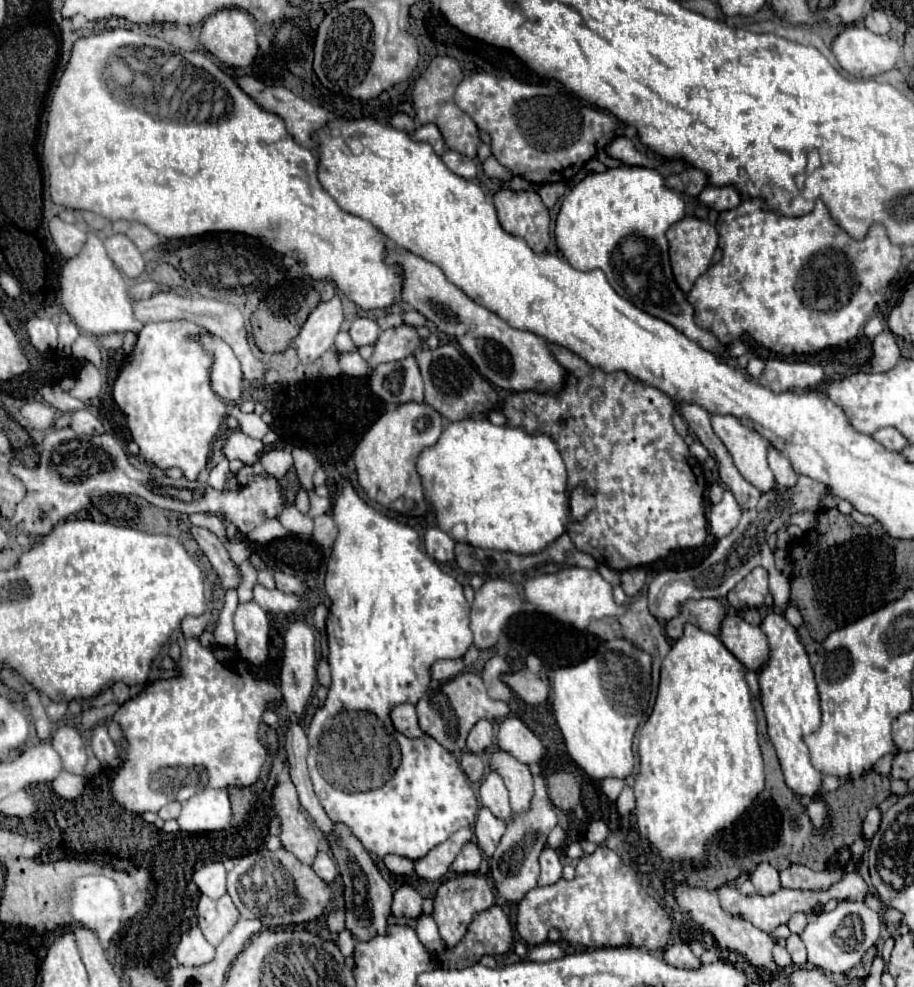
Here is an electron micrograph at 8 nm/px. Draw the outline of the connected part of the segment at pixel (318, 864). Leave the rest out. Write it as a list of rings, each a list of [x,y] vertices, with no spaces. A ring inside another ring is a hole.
[[[318,853],[312,869],[314,869],[314,873],[316,873],[324,883],[332,883],[332,881],[336,879],[336,875],[338,875],[336,865],[334,865],[334,859],[332,859],[330,853]]]

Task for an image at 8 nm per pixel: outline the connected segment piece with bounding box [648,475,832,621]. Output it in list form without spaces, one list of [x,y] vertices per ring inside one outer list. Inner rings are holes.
[[[798,475],[798,485],[792,485],[784,489],[782,493],[776,493],[772,489],[770,493],[764,493],[758,501],[758,505],[750,511],[744,511],[740,525],[724,539],[716,543],[708,559],[704,559],[696,569],[684,569],[684,571],[662,571],[658,573],[652,583],[648,585],[648,609],[650,613],[660,619],[660,621],[670,621],[670,617],[676,617],[680,613],[680,607],[690,601],[690,599],[724,599],[728,591],[742,581],[754,567],[764,567],[770,573],[770,595],[774,597],[774,607],[784,613],[790,601],[790,579],[782,577],[780,571],[774,565],[774,555],[766,543],[768,535],[784,527],[794,513],[804,513],[804,511],[818,511],[820,503],[832,495],[826,485],[806,477]]]

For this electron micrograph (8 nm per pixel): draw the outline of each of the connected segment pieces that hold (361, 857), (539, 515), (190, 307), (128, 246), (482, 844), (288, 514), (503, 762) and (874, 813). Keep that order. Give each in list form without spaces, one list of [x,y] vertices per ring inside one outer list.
[[[334,823],[334,833],[328,835],[330,851],[338,863],[342,881],[344,881],[344,899],[346,899],[346,929],[360,941],[368,941],[374,935],[386,933],[386,917],[390,915],[392,903],[392,887],[380,875],[372,855],[364,849],[364,845],[350,833],[350,827],[342,823]]]
[[[462,419],[462,421],[454,421],[454,423],[448,423],[448,427],[442,431],[440,439],[436,445],[424,449],[416,461],[416,469],[418,469],[418,475],[422,477],[422,487],[424,487],[424,493],[426,493],[426,499],[432,503],[434,507],[434,513],[436,513],[436,521],[438,521],[438,527],[448,533],[450,537],[452,535],[452,525],[464,525],[466,527],[466,535],[464,535],[464,541],[470,543],[470,545],[478,545],[482,549],[498,549],[498,551],[512,551],[512,553],[522,553],[522,555],[528,555],[528,553],[538,553],[542,549],[546,549],[552,541],[556,541],[568,527],[570,521],[578,521],[582,519],[590,509],[592,509],[592,499],[586,497],[584,493],[584,487],[576,487],[574,493],[568,497],[566,495],[566,471],[564,471],[564,463],[562,463],[562,457],[556,449],[556,443],[548,437],[548,435],[528,435],[524,433],[522,429],[518,427],[498,427],[498,425],[492,425],[490,421],[482,421],[482,419]]]
[[[156,293],[146,301],[134,301],[134,315],[142,321],[142,323],[150,323],[150,321],[178,321],[178,319],[186,319],[192,321],[204,329],[208,329],[210,333],[222,337],[234,351],[234,355],[238,357],[240,365],[242,365],[242,373],[248,381],[254,383],[262,383],[266,367],[252,355],[248,341],[246,341],[246,329],[244,329],[244,319],[242,313],[230,305],[230,303],[222,303],[210,297],[182,297],[178,293]]]
[[[112,233],[104,239],[104,245],[112,257],[112,261],[118,265],[118,269],[128,275],[130,279],[138,279],[144,271],[144,257],[136,249],[136,245],[124,235],[124,233]]]
[[[486,807],[480,809],[478,813],[478,819],[476,819],[476,825],[474,825],[474,833],[476,833],[476,841],[478,841],[478,847],[490,857],[500,841],[500,837],[504,835],[506,831],[506,823],[498,817],[494,817]]]
[[[286,505],[278,519],[292,533],[304,533],[304,535],[312,533],[312,519],[306,517],[304,513],[300,513],[294,505]]]
[[[496,751],[490,759],[490,767],[500,773],[504,779],[508,791],[510,791],[510,807],[512,811],[524,813],[530,807],[530,801],[534,797],[534,787],[532,787],[532,775],[524,763],[518,759],[510,757],[506,751]]]
[[[874,807],[874,809],[868,811],[868,815],[866,815],[866,819],[864,819],[864,837],[866,837],[866,839],[870,839],[870,837],[878,831],[878,827],[880,827],[880,817],[882,817],[882,813],[880,813],[878,807]]]

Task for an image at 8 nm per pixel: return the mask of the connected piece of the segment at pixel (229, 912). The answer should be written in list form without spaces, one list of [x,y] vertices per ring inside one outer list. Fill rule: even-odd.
[[[206,895],[198,901],[198,925],[214,947],[232,931],[232,927],[238,923],[240,913],[234,907],[230,895],[222,895],[220,899],[210,899]]]

